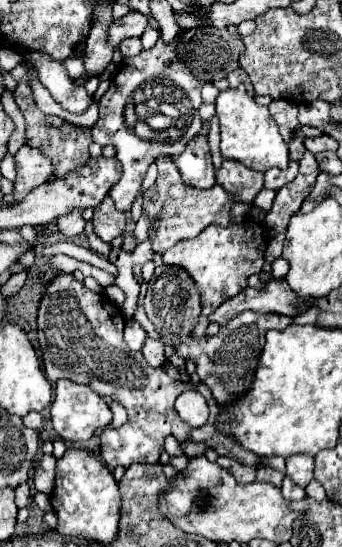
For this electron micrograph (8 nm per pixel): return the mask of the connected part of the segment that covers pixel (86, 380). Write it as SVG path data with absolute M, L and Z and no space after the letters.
M56 275L52 283L46 287L46 295L42 297L38 309L38 341L42 347L42 359L46 377L50 383L58 379L70 379L74 383L82 383L92 387L98 395L108 395L114 401L122 403L128 411L128 421L118 429L108 429L100 435L102 441L102 459L108 467L130 467L132 463L158 463L160 451L164 447L164 439L174 435L178 441L200 441L208 443L218 455L226 455L248 467L262 467L256 455L244 451L232 439L220 435L214 427L214 419L220 413L218 403L214 403L212 415L204 427L194 429L184 423L176 409L176 397L190 389L188 383L172 381L162 367L154 369L146 363L140 351L130 351L122 339L124 317L118 307L112 305L102 293L94 293L84 283L76 281L72 275Z

